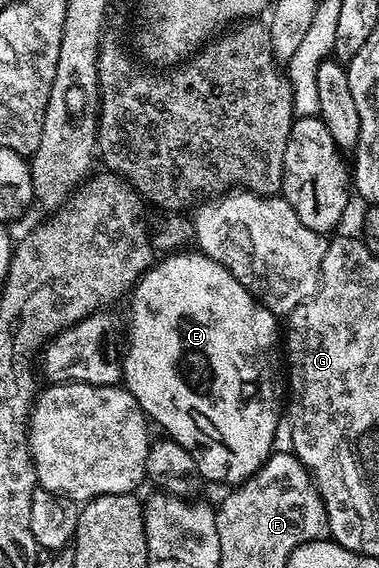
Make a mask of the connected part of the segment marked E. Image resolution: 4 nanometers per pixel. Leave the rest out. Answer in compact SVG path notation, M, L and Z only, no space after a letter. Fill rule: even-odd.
M188 252L161 257L130 291L128 351L122 354L122 382L145 415L156 421L171 441L182 444L194 456L205 483L225 482L225 487L231 488L256 473L273 453L274 432L282 421L282 402L276 399L276 366L272 363L278 318L234 280L225 266L199 252L184 253Z

